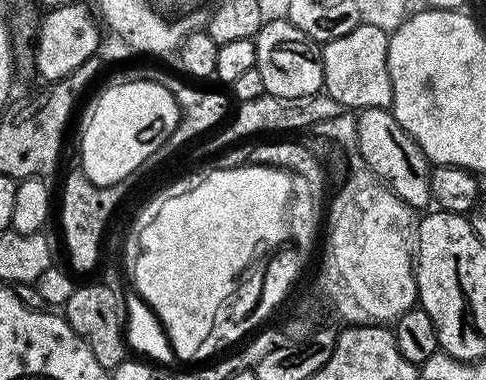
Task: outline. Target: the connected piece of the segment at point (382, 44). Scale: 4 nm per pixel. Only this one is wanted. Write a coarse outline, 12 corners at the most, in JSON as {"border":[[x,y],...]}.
{"border":[[362,22],[321,48],[324,93],[388,109],[390,33]]}

